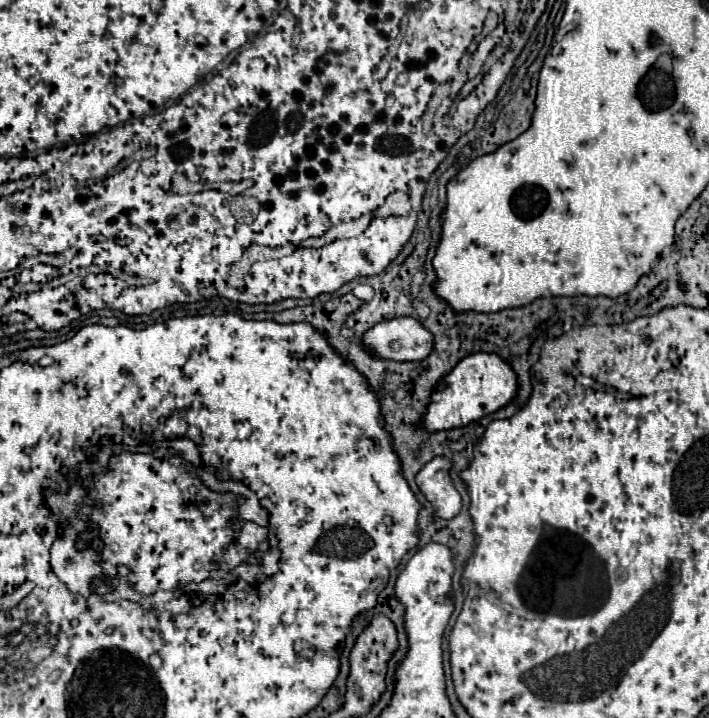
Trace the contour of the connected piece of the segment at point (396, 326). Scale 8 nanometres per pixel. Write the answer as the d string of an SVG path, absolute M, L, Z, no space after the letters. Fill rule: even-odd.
M412 316L384 320L370 328L362 346L386 360L424 360L432 352L432 332Z

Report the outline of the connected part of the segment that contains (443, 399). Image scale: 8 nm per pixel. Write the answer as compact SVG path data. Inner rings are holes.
M476 352L460 360L454 370L436 386L436 390L432 392L432 402L428 404L428 412L422 418L422 426L430 432L466 426L510 404L516 392L518 376L516 372L512 372L512 366L506 360L500 360L500 356L496 354Z

